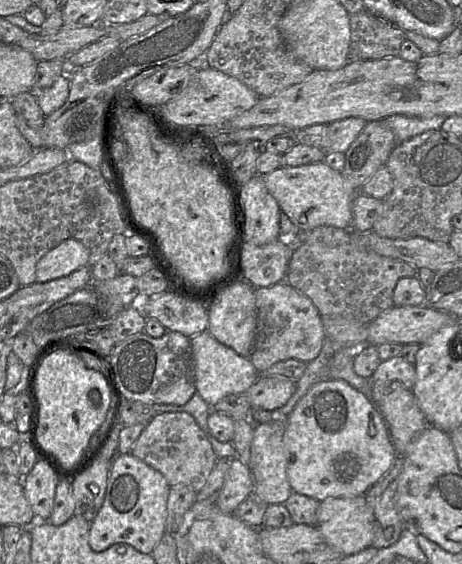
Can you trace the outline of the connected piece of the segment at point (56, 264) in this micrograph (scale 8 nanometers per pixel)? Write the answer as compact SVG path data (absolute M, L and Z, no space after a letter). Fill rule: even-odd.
M68 238L48 251L36 265L36 282L47 282L68 276L90 265L92 255L79 240Z

